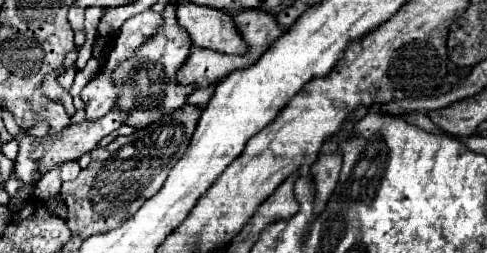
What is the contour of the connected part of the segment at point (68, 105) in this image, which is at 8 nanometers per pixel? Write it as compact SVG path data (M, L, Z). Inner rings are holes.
M58 68L58 70L50 72L50 74L44 78L44 82L42 82L42 92L44 92L44 96L52 98L54 102L60 102L60 104L66 108L66 112L72 116L72 114L76 112L76 108L74 108L74 104L72 104L72 96L58 84L58 76L60 76L62 72L64 72L64 68Z

